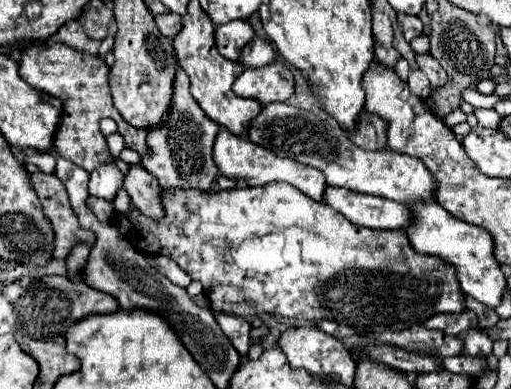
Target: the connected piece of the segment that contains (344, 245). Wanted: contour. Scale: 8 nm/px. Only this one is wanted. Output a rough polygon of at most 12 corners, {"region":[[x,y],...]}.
{"region":[[285,182],[113,224],[211,310],[405,330],[465,310],[405,230]]}

